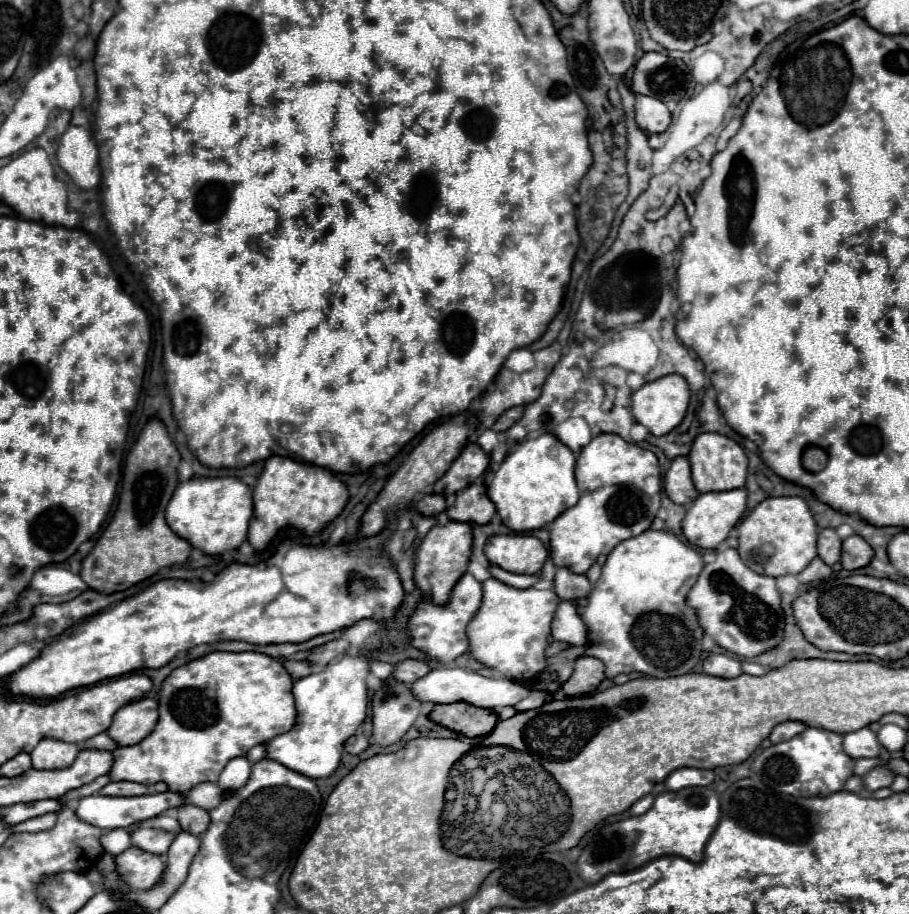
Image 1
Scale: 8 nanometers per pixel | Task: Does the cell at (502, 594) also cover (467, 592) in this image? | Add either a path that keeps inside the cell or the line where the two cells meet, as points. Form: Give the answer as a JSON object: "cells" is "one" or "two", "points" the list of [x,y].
{"cells":"two","points":[[468,652],[469,639],[466,629],[481,607],[483,599],[482,583]]}

